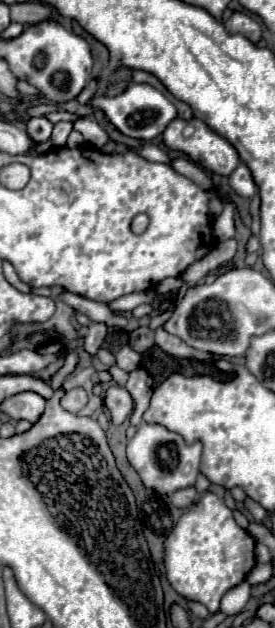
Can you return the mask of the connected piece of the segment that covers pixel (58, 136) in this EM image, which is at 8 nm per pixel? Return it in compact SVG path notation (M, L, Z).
M57 122L55 124L55 146L65 146L67 134L71 132L71 122Z

